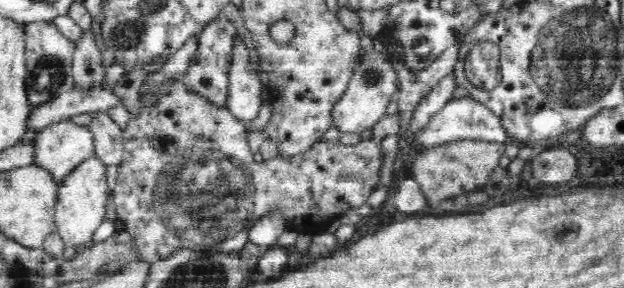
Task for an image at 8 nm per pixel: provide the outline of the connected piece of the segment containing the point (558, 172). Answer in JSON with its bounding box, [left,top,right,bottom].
[531,148,577,184]

